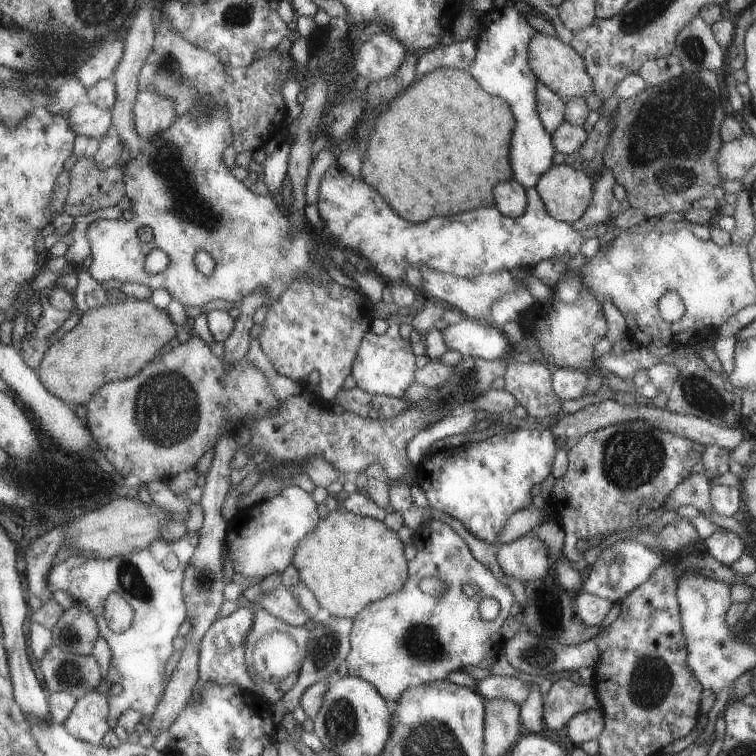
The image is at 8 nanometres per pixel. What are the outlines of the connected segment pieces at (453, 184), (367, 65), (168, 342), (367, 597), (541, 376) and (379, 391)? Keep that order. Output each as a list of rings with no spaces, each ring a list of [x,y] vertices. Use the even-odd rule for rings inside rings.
[[[450,67],[434,69],[407,86],[403,94],[383,110],[381,118],[377,118],[366,154],[360,160],[362,182],[373,186],[372,190],[377,190],[377,194],[381,194],[381,198],[401,214],[401,218],[413,224],[431,216],[449,216],[479,206],[494,207],[491,188],[501,180],[511,180],[511,130],[513,116],[503,100],[485,94],[463,70]]]
[[[385,30],[373,34],[365,42],[354,43],[353,69],[358,76],[363,76],[378,84],[380,79],[394,75],[404,60],[404,49]]]
[[[150,298],[106,303],[83,313],[79,325],[48,348],[37,372],[44,386],[60,400],[87,406],[104,385],[136,376],[175,344],[177,326],[168,310],[159,310]]]
[[[342,508],[330,512],[328,518],[319,522],[316,530],[300,543],[293,558],[293,566],[299,573],[299,580],[318,599],[319,605],[331,616],[353,619],[365,606],[373,601],[396,593],[404,586],[408,565],[403,558],[403,544],[396,532],[388,530],[382,521],[352,514]]]
[[[535,359],[527,363],[509,361],[501,377],[505,381],[503,389],[525,408],[527,415],[553,416],[559,412],[560,404],[550,388],[552,372],[553,366]]]
[[[392,314],[386,320],[388,328],[381,335],[366,333],[364,341],[361,342],[356,351],[351,375],[353,376],[356,388],[371,395],[386,395],[389,397],[399,397],[413,382],[413,352],[409,348],[409,341],[403,340],[398,334],[400,325],[399,314]]]

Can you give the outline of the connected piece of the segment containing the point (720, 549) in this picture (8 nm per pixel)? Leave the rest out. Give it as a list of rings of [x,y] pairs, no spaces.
[[[724,529],[713,532],[704,542],[707,555],[727,567],[731,567],[746,552],[745,541]]]

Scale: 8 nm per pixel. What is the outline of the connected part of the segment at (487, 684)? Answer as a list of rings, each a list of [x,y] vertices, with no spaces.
[[[489,675],[476,680],[476,692],[483,698],[502,699],[520,706],[529,695],[530,684],[521,682],[519,678]]]

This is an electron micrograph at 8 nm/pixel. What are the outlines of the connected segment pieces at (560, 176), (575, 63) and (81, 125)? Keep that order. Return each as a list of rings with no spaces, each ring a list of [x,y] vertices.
[[[565,164],[552,165],[537,180],[537,192],[546,214],[571,225],[579,221],[591,203],[592,180],[583,171]]]
[[[535,31],[526,47],[527,67],[544,86],[563,99],[583,97],[592,92],[592,83],[586,76],[581,58],[568,43],[563,43],[549,34]]]
[[[84,102],[67,112],[72,130],[79,136],[84,135],[103,141],[113,129],[112,110],[99,108]]]

